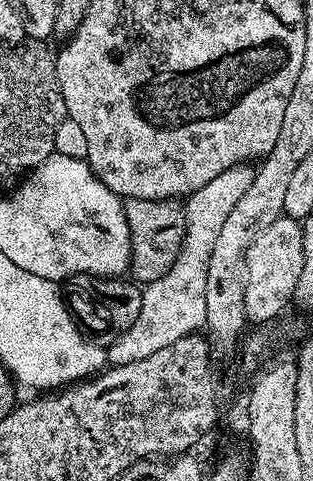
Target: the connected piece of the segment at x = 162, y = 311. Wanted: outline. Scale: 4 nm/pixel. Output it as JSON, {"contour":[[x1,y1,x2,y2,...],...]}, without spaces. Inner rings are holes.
{"contour":[[240,163,219,173,219,177,207,181,203,189,191,193,184,200,185,236,179,257,175,257,175,265,171,265,159,281,144,284,135,325,126,329,107,348,107,359,112,366,151,357,151,353,159,353,163,345,171,345,179,341,179,337,192,335,204,328,207,317,207,265,211,261,211,249,215,249,215,241,219,238,223,221,227,221,227,213,235,209,239,197,243,197,251,186,253,173,254,168,249,163]]}

